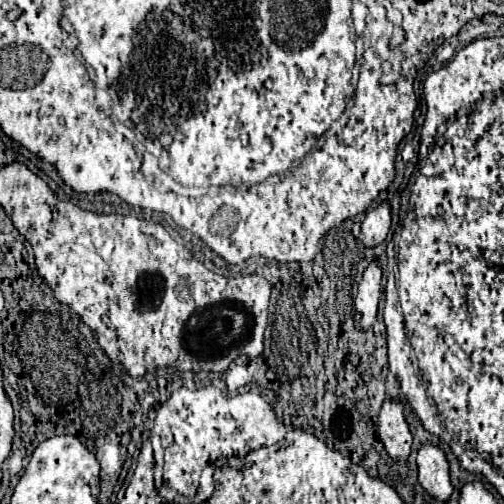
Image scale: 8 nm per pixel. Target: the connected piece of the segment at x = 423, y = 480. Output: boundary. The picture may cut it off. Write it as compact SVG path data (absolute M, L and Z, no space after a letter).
M423 445L417 453L417 469L421 487L437 501L447 503L453 493L453 487L449 481L449 465L445 453L439 447Z

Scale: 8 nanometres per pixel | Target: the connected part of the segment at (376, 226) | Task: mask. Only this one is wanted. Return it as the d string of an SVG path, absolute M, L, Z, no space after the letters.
M381 203L379 207L371 209L365 217L365 221L361 223L361 237L359 241L365 247L377 247L379 243L385 241L387 231L391 227L391 211L387 203Z

